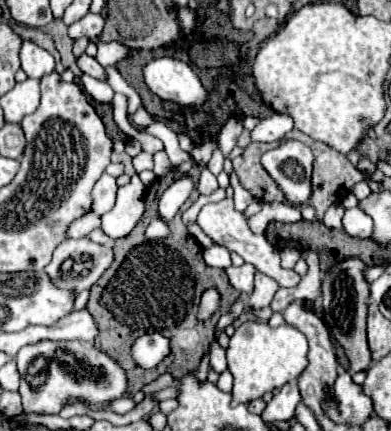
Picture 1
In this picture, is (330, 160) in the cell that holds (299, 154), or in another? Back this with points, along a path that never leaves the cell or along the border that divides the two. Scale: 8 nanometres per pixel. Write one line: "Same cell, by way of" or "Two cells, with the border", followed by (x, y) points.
Two cells, with the border (294, 138), (308, 145), (314, 155), (312, 199), (308, 202), (308, 206)

